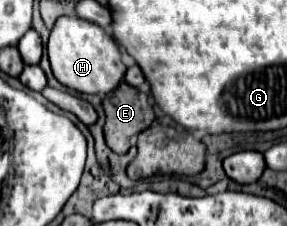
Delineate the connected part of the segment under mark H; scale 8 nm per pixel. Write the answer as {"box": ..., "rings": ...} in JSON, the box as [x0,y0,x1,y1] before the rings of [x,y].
{"box":[47,16,127,94],"rings":[[[61,16],[55,22],[47,44],[47,54],[53,76],[63,86],[83,94],[107,94],[115,90],[127,70],[121,62],[121,50],[117,40],[97,24],[81,20],[77,16]]]}

